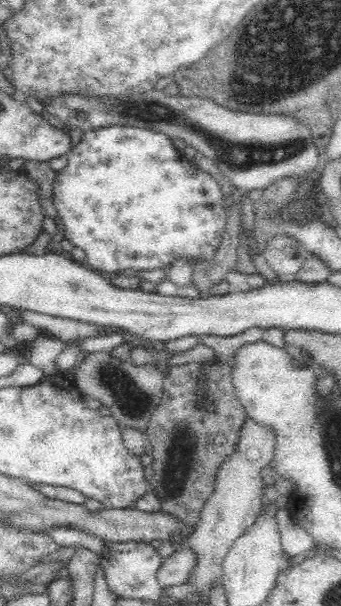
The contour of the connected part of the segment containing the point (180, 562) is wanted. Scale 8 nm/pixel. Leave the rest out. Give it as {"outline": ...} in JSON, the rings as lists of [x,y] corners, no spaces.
{"outline":[[[188,543],[178,546],[159,569],[157,576],[162,589],[188,582],[195,569],[199,568],[199,563],[197,551],[194,551],[193,547]]]}

